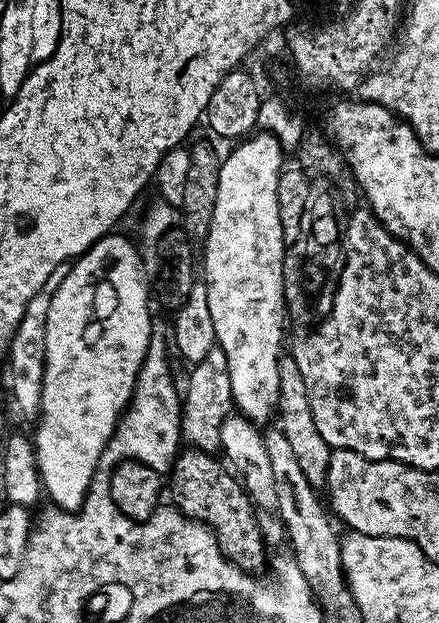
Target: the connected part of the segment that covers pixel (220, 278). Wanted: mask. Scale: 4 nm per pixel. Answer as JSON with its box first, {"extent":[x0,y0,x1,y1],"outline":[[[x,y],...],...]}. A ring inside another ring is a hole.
{"extent":[201,132,285,423],"outline":[[[256,132],[240,140],[227,157],[222,158],[217,179],[217,204],[207,240],[201,245],[201,273],[207,278],[209,316],[213,318],[215,344],[225,351],[229,362],[229,383],[233,383],[233,405],[249,421],[261,423],[276,416],[279,404],[279,359],[283,349],[283,254],[285,242],[281,219],[277,215],[277,179],[285,168],[285,152],[274,134]]]}

